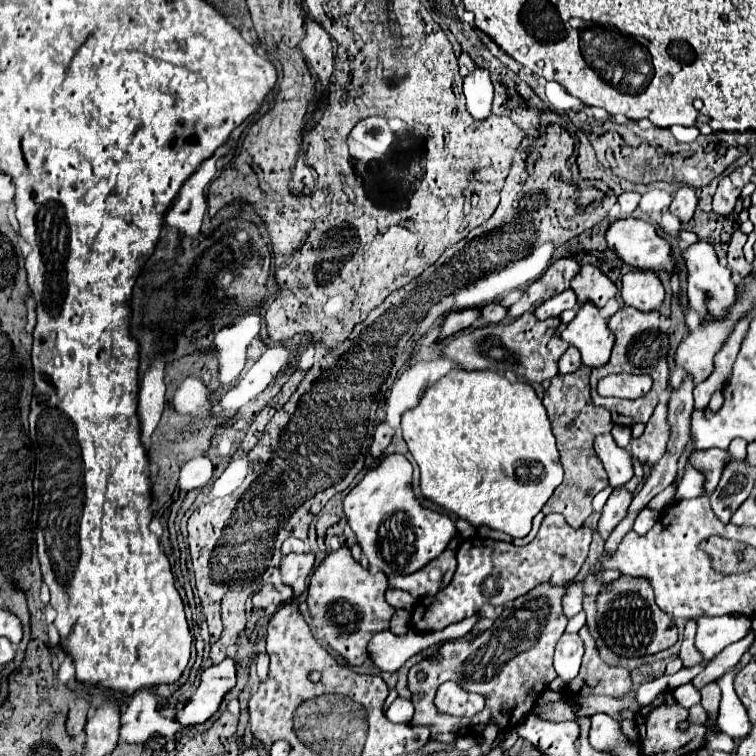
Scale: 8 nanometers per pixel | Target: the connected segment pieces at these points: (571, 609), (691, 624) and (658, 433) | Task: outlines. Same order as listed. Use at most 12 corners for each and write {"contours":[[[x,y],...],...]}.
{"contours":[[[572,583],[564,595],[564,613],[574,617],[582,609],[580,585]],[[688,621],[680,659],[684,667],[700,663],[700,653],[694,647],[696,621]],[[668,401],[655,407],[632,455],[654,465],[666,451]]]}

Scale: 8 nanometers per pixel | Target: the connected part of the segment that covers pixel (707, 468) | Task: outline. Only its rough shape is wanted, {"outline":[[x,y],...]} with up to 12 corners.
{"outline":[[694,451],[690,459],[706,475],[706,493],[722,477],[730,453]]}

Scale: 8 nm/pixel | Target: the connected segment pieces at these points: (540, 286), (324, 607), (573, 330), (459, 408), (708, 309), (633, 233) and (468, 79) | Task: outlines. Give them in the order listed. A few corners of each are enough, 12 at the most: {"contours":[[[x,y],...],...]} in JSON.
{"contours":[[[554,261],[508,309],[516,319],[548,297],[568,289],[580,265]],[[348,547],[310,577],[318,635],[352,667],[396,611]],[[582,305],[562,331],[582,365],[604,367],[612,331],[594,305]],[[452,369],[404,413],[422,495],[524,537],[564,471],[530,383]],[[708,241],[684,249],[690,307],[724,315],[736,301],[730,271]],[[618,219],[608,247],[636,269],[674,271],[670,245],[642,219]],[[476,65],[462,79],[468,111],[490,117],[494,89],[488,69]]]}

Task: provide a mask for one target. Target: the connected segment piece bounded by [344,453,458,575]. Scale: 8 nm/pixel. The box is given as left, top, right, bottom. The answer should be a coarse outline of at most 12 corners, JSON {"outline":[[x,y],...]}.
{"outline":[[388,455],[346,495],[368,563],[410,575],[458,535]]}

